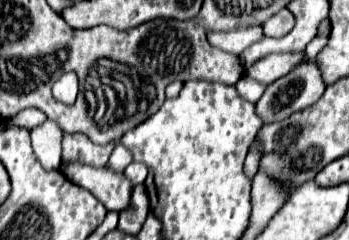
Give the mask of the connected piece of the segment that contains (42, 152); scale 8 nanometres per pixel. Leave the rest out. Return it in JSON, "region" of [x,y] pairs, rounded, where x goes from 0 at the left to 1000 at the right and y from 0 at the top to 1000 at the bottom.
{"region":[[[129,500],[117,525],[89,542],[95,633],[129,708],[169,708],[175,575],[181,575],[181,542],[146,500]]]}

